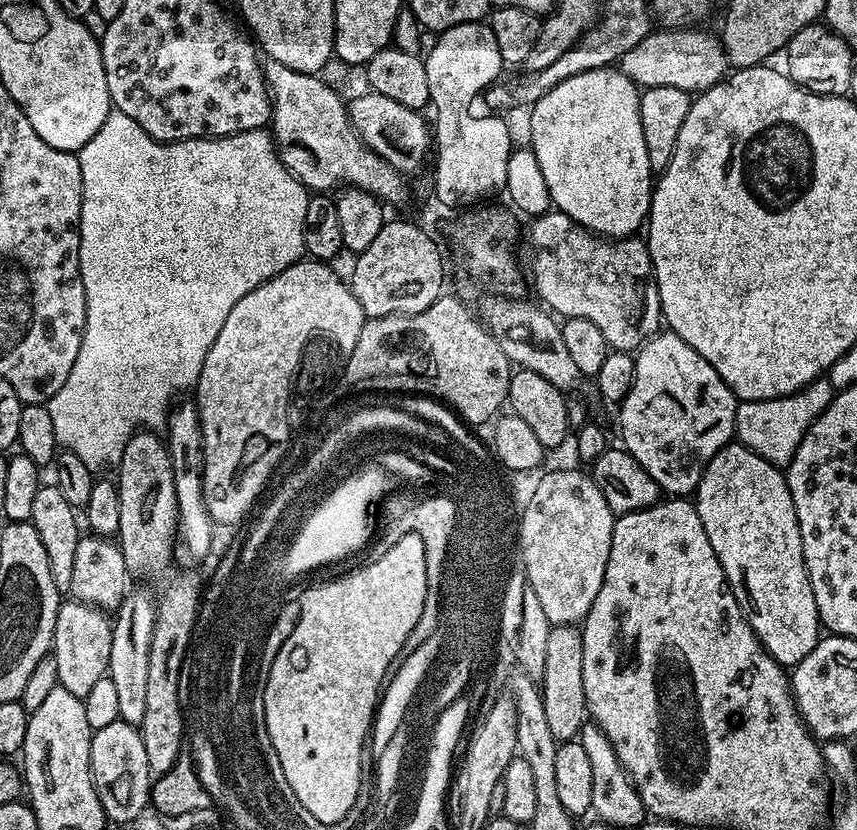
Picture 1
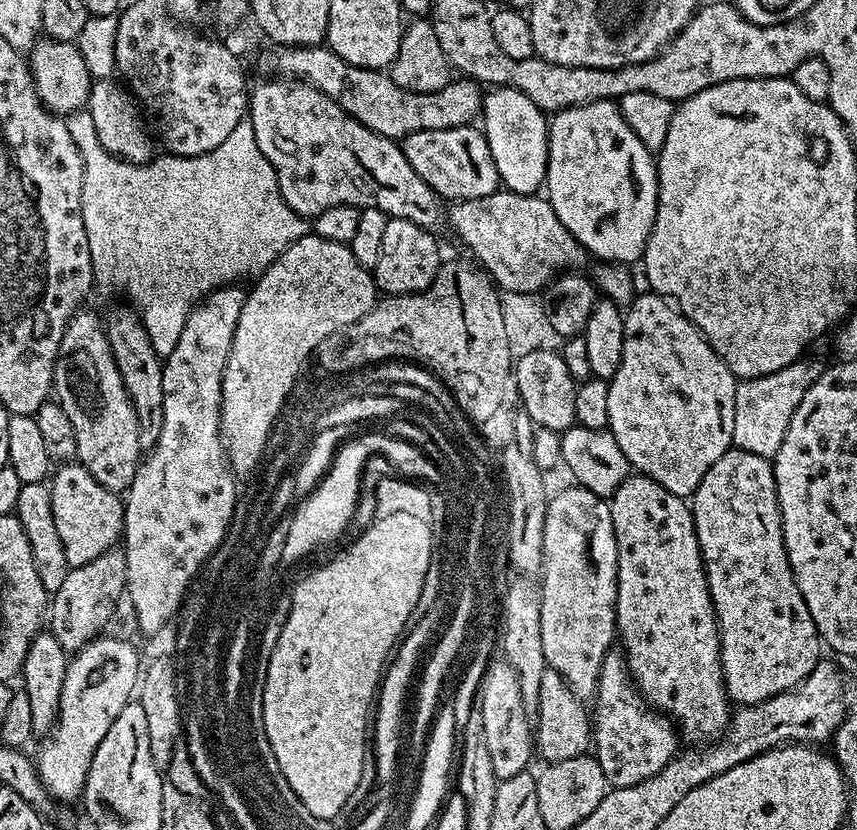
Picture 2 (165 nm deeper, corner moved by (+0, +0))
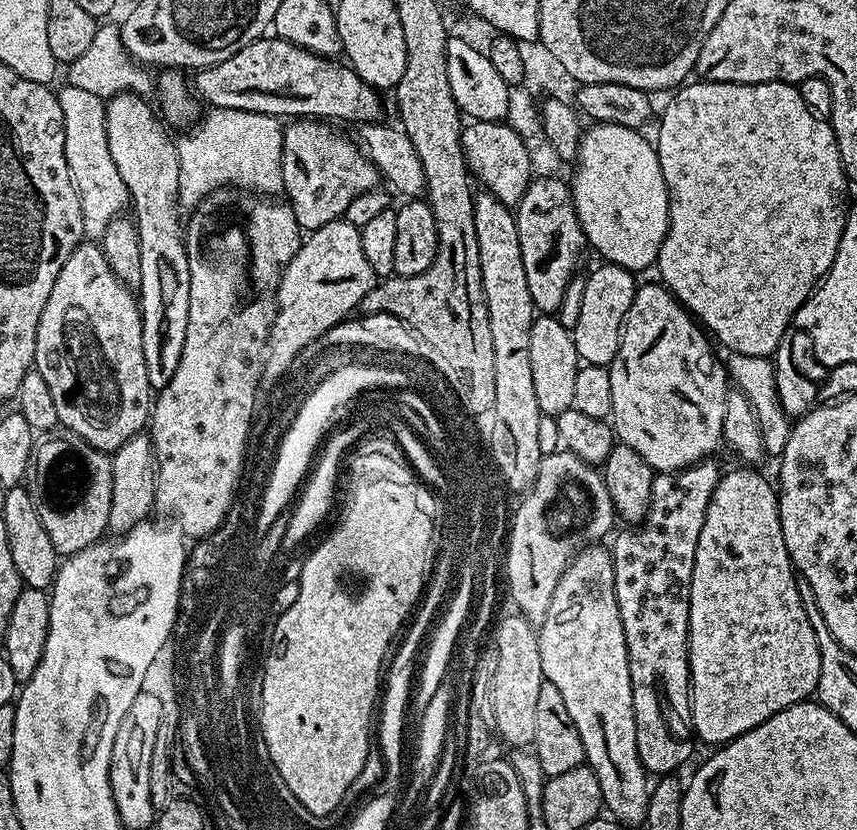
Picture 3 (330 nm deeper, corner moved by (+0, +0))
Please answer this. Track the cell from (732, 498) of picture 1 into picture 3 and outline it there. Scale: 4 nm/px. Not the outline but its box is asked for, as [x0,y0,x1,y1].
[688,466,820,746]

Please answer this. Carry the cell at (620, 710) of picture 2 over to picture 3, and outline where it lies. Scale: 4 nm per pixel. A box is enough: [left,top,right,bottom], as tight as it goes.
[610,458,722,774]

